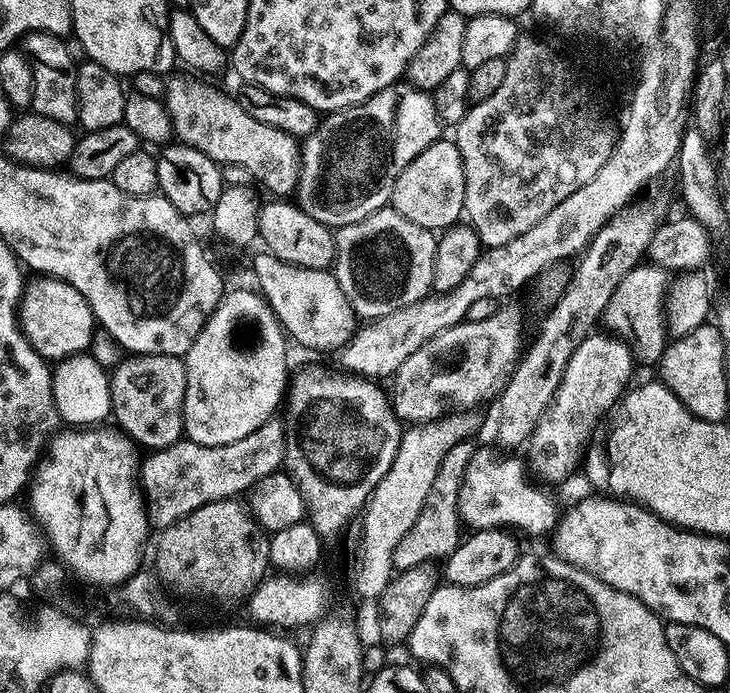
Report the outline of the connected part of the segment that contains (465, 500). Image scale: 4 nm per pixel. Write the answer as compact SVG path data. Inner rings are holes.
M480 448L469 455L464 477L460 482L460 496L456 506L460 519L469 529L483 530L517 524L528 532L551 533L555 529L558 511L534 488L528 488L524 481L525 467L516 460L496 461L486 449Z

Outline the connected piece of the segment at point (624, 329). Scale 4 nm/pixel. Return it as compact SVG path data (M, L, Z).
M635 266L618 282L618 286L606 302L602 313L602 323L609 328L613 337L626 345L629 353L637 361L655 365L664 354L666 347L666 322L663 315L663 301L666 295L665 269L659 266L642 268Z

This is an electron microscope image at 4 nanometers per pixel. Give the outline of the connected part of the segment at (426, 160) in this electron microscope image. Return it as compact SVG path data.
M437 138L429 148L422 150L416 157L404 167L398 174L398 178L392 187L391 207L402 214L402 218L410 218L418 226L429 230L443 230L449 228L461 219L464 212L464 171L462 170L462 158L458 146L451 140Z

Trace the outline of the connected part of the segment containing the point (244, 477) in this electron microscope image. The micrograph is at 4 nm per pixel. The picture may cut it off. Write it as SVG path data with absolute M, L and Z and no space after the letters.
M278 418L267 420L253 434L246 438L240 439L232 444L224 444L222 447L206 447L200 443L194 443L187 438L181 438L177 443L171 444L168 448L159 449L151 456L143 461L141 465L141 481L145 493L158 502L156 512L154 508L154 518L167 526L175 520L180 520L184 516L188 516L194 510L201 508L202 505L209 504L210 501L231 499L238 496L238 493L249 491L253 485L263 477L271 476L285 461L285 451L288 443L287 437L284 438L286 430L283 421Z

